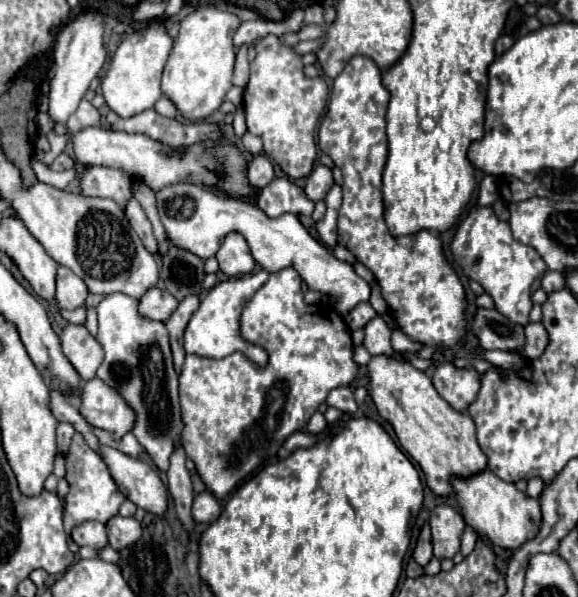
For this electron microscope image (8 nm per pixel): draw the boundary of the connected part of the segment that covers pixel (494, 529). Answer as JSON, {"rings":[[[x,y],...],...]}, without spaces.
{"rings":[[[482,470],[476,472],[468,478],[454,476],[452,480],[454,488],[454,498],[460,506],[460,512],[464,514],[464,522],[482,538],[492,542],[494,546],[506,548],[506,550],[516,550],[524,542],[536,536],[540,528],[540,502],[536,498],[526,498],[524,492],[516,490],[514,484],[500,480],[492,470]]]}

